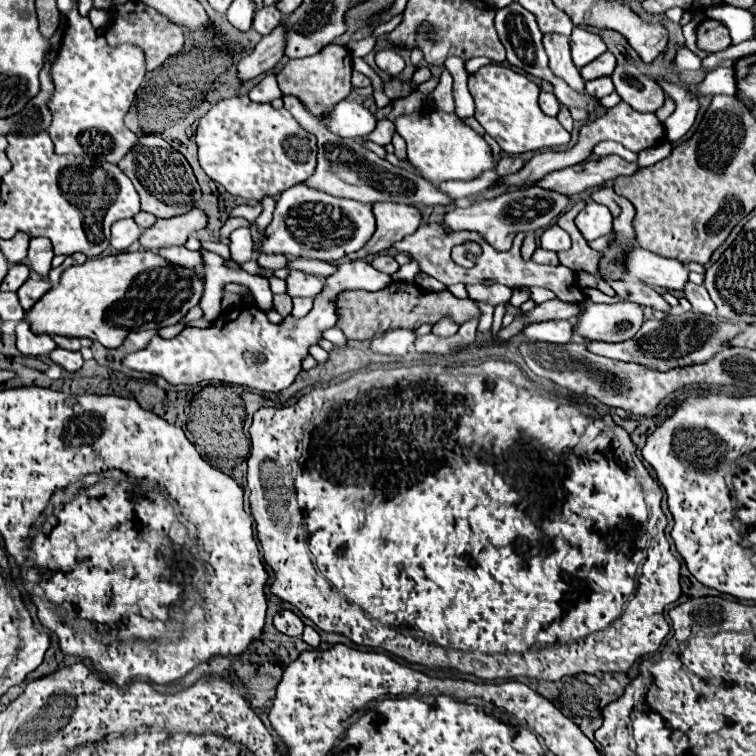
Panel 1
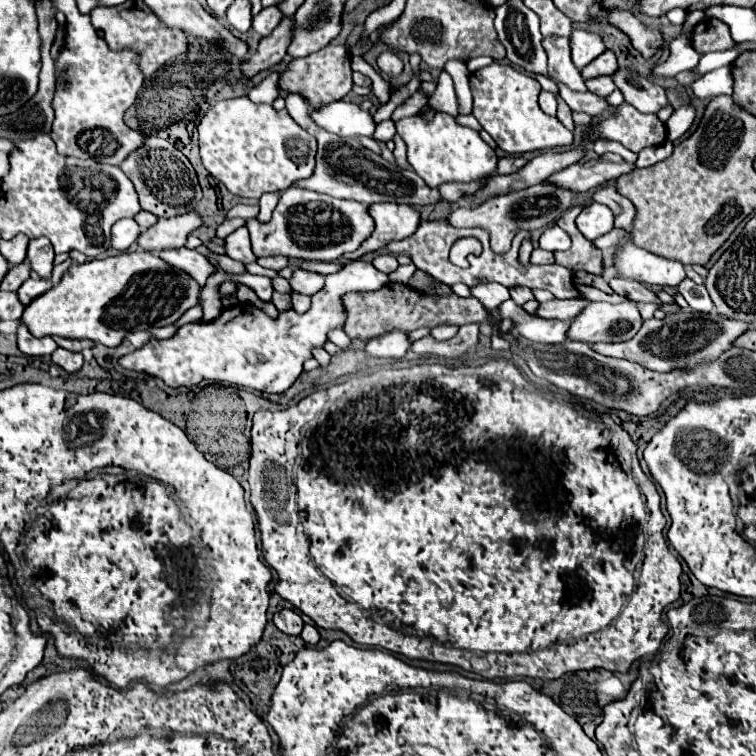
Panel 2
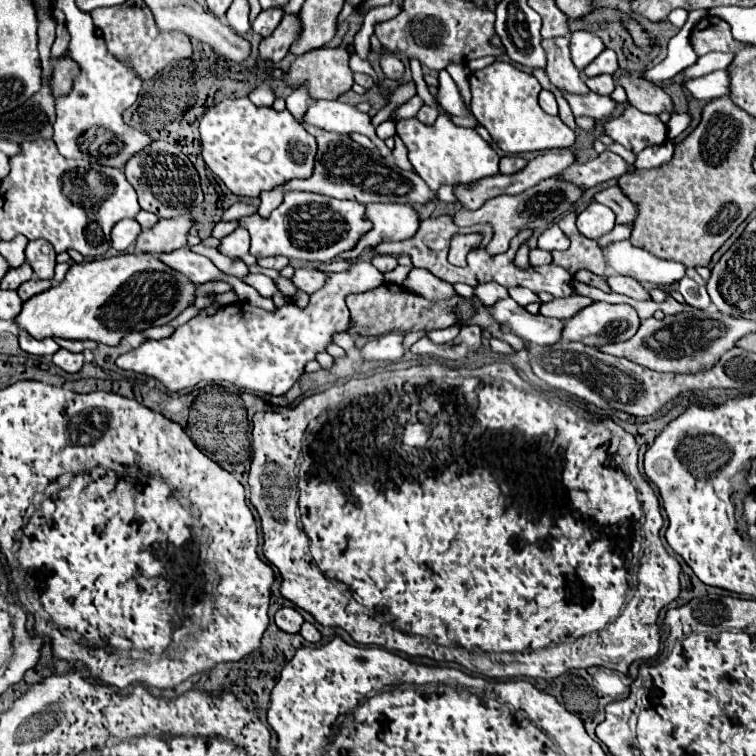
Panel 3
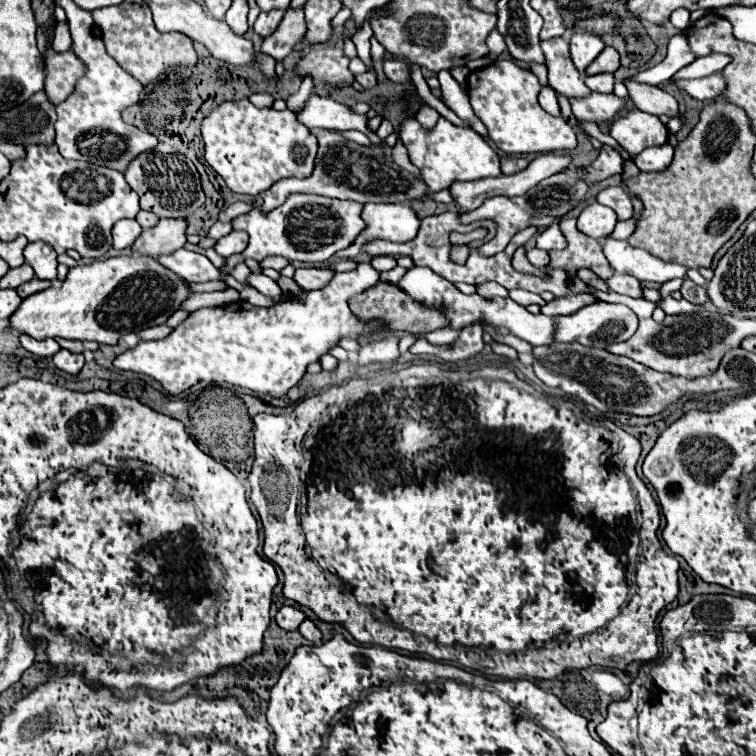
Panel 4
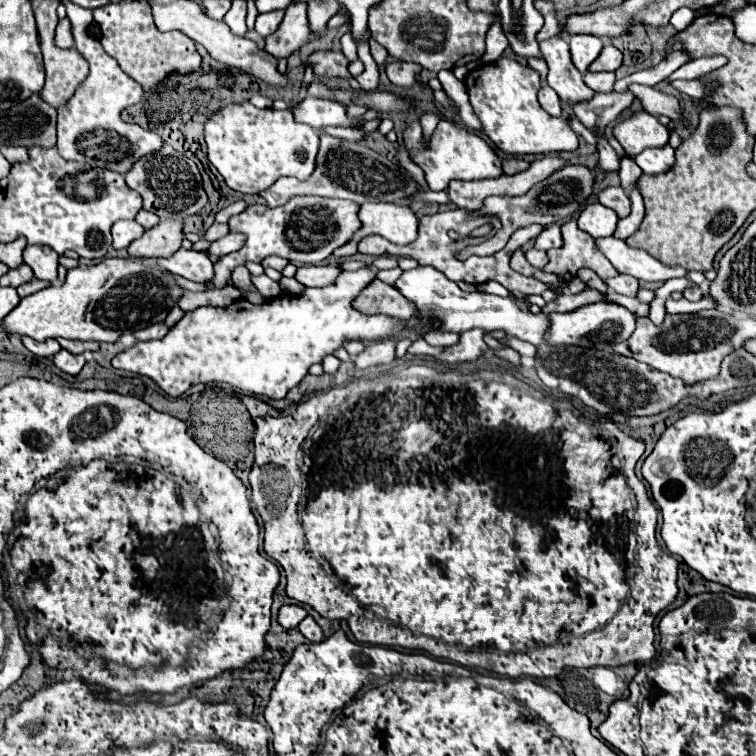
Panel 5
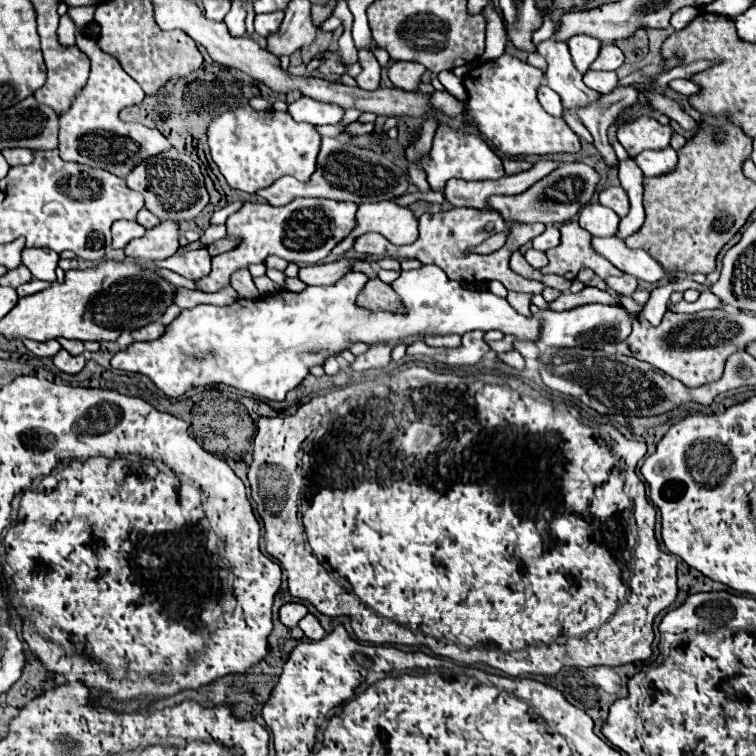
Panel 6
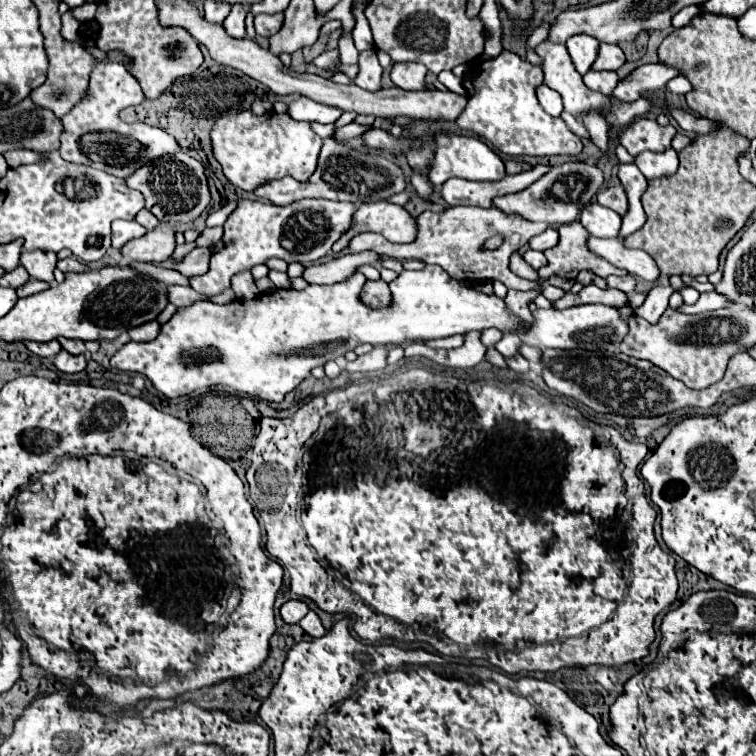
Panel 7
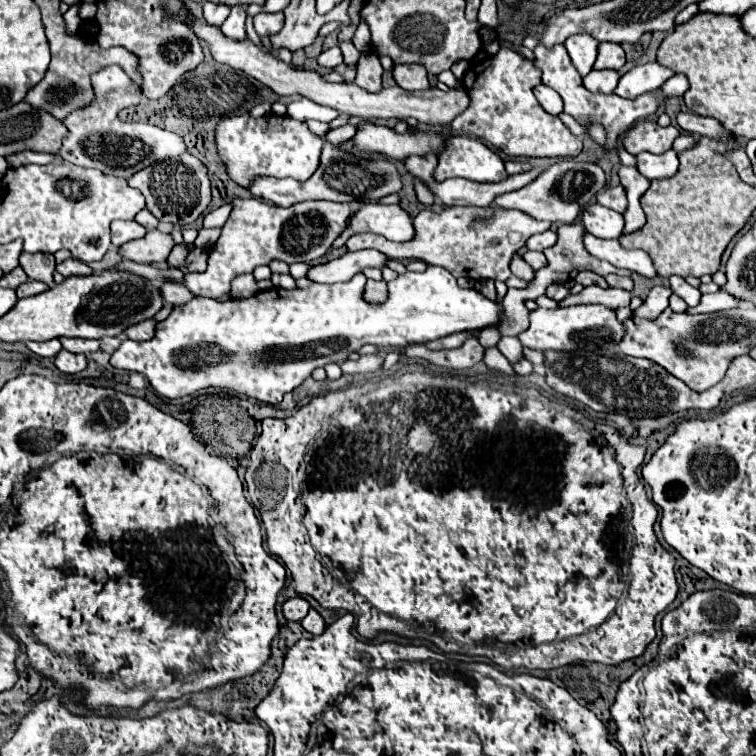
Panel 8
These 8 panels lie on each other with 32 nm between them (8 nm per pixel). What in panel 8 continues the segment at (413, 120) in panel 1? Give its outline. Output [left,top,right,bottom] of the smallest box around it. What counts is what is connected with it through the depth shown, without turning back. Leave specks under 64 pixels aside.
[434,136,508,182]

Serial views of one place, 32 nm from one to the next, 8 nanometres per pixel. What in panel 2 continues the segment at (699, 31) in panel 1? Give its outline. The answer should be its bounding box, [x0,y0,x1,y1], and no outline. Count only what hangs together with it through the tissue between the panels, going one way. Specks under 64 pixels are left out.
[692,18,738,54]

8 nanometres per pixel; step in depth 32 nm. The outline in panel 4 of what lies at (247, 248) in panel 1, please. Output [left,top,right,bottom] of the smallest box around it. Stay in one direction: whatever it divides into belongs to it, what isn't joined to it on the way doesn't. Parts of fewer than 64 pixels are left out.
[214,232,248,256]

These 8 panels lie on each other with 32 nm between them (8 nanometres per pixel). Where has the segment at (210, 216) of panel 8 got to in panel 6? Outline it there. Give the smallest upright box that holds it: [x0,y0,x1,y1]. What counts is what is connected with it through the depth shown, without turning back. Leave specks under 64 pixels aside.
[210,202,242,224]

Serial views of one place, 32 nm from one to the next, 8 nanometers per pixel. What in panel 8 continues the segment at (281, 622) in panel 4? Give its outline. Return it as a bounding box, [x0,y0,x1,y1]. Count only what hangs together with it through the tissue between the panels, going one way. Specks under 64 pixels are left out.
[282,596,310,622]

